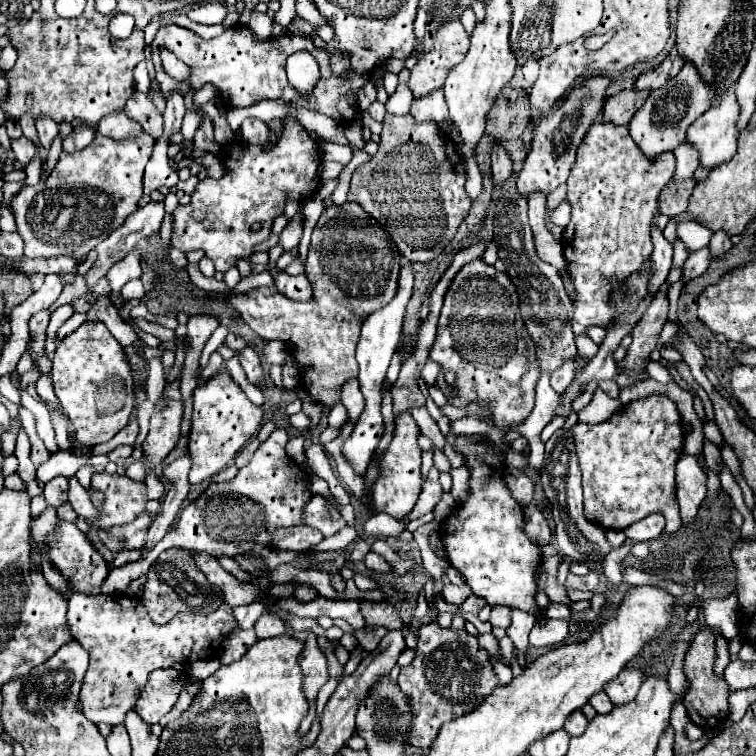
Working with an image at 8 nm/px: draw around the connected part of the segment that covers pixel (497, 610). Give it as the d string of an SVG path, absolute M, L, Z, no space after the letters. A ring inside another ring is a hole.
M493 606L489 622L491 622L491 626L509 628L509 626L511 626L511 614L509 614L509 608L507 608L507 606Z

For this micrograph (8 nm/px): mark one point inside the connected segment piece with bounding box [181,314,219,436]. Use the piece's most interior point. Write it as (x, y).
(199, 326)

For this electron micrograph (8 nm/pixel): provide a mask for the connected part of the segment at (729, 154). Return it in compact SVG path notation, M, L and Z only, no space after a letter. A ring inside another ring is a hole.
M727 90L725 96L719 98L715 106L711 106L707 112L703 112L687 132L687 140L699 150L699 160L707 168L715 168L717 164L733 158L737 152L737 120L741 114L741 106L737 102L737 96L733 90Z

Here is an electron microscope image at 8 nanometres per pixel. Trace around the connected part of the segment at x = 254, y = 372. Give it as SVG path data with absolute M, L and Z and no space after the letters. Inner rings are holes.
M247 346L245 350L241 350L239 360L241 360L241 366L243 366L245 374L247 374L247 380L251 384L261 384L263 382L263 368L261 368L259 354L251 346Z

